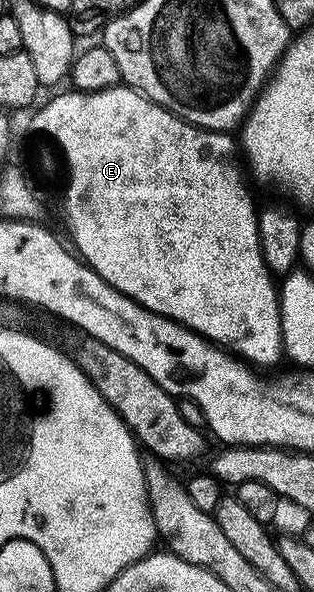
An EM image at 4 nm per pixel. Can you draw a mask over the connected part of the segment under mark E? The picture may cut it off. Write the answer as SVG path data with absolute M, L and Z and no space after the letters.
M122 84L111 88L107 92L95 92L94 94L78 94L68 92L53 98L38 113L32 115L31 120L41 130L49 130L53 138L61 138L61 146L68 150L69 160L73 163L73 187L69 192L68 211L63 215L65 226L73 237L72 245L76 253L111 288L118 290L131 301L138 302L143 309L158 314L161 318L169 318L172 322L178 322L206 338L214 346L224 348L228 353L252 364L254 367L277 366L286 357L285 341L283 340L283 324L281 323L281 296L275 276L267 268L267 260L263 256L261 247L261 219L259 217L259 205L253 199L249 191L250 183L241 179L241 170L237 167L237 154L239 158L239 146L233 142L228 133L206 132L198 126L192 126L189 122L183 122L176 118L169 110L164 110L159 104L155 104L145 97L140 90L131 90Z

